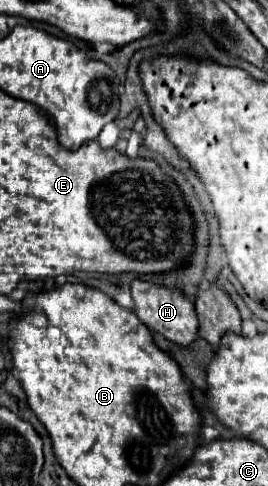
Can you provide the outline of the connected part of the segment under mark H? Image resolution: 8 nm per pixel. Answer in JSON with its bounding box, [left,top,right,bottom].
[132,279,198,347]

